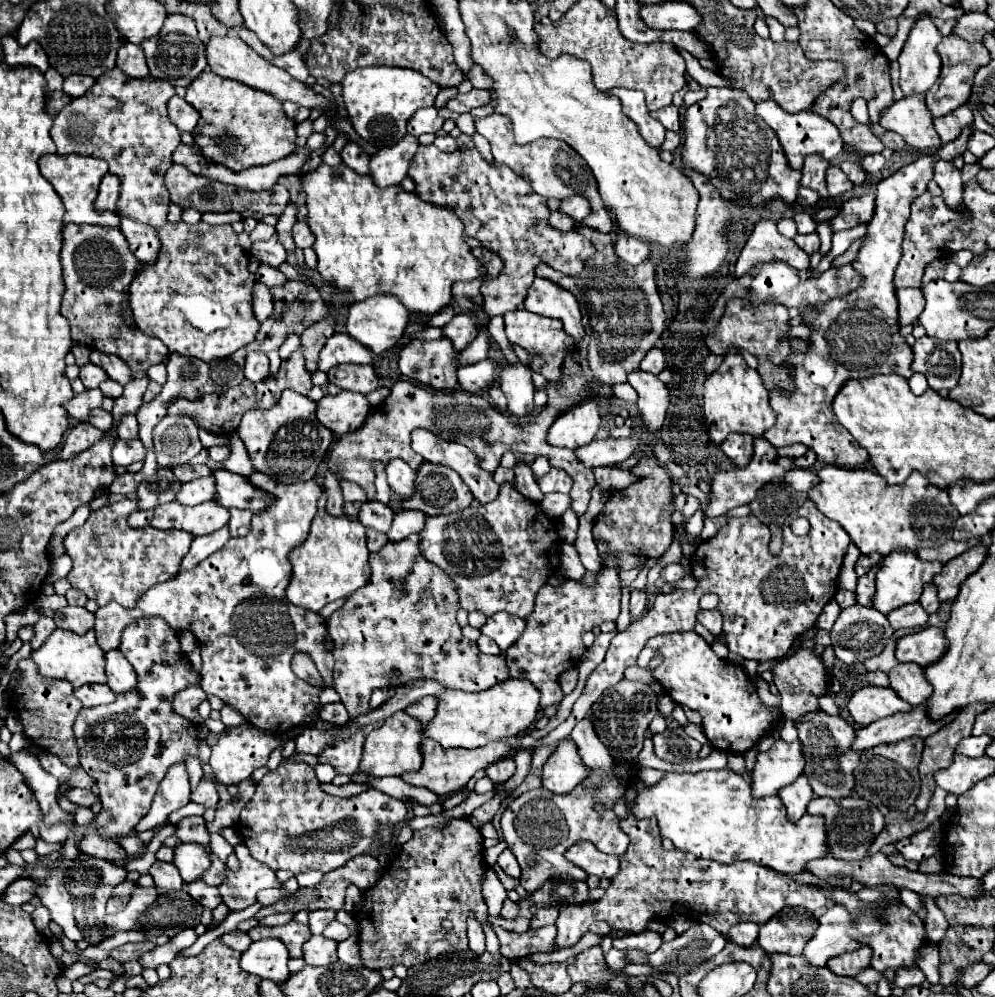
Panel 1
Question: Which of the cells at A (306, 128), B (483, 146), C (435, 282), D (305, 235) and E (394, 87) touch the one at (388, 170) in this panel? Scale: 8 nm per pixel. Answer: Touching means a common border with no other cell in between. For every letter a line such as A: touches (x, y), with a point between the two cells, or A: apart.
A: apart
B: apart
C: touches (381, 186)
D: apart
E: touches (393, 145)

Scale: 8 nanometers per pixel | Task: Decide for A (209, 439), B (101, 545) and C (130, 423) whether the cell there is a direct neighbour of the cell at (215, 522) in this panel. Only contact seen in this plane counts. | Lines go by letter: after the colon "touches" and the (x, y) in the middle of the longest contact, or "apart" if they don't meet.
A: apart
B: touches (172, 527)
C: apart

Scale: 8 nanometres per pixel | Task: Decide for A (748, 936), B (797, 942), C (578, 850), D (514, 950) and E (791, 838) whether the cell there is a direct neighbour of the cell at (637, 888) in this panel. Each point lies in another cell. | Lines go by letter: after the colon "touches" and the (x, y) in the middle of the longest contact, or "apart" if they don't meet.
A: touches (742, 922)
B: touches (784, 908)
C: touches (618, 870)
D: touches (555, 936)
E: touches (723, 863)

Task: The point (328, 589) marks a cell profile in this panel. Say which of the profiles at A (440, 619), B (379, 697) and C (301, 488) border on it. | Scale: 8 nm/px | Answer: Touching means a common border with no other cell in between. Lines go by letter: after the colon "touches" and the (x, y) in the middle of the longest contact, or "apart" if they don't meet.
A: touches (369, 577)
B: apart
C: touches (291, 563)

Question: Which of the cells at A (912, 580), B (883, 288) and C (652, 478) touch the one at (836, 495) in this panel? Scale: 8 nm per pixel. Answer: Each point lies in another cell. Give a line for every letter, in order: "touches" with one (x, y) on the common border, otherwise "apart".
A: touches (900, 549)
B: touches (846, 466)
C: apart

